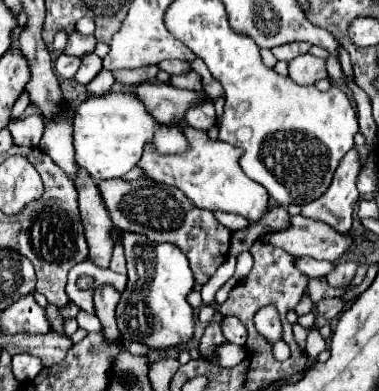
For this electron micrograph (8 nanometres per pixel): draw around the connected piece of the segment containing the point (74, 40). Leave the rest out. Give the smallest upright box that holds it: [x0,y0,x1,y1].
[63,30,97,56]

